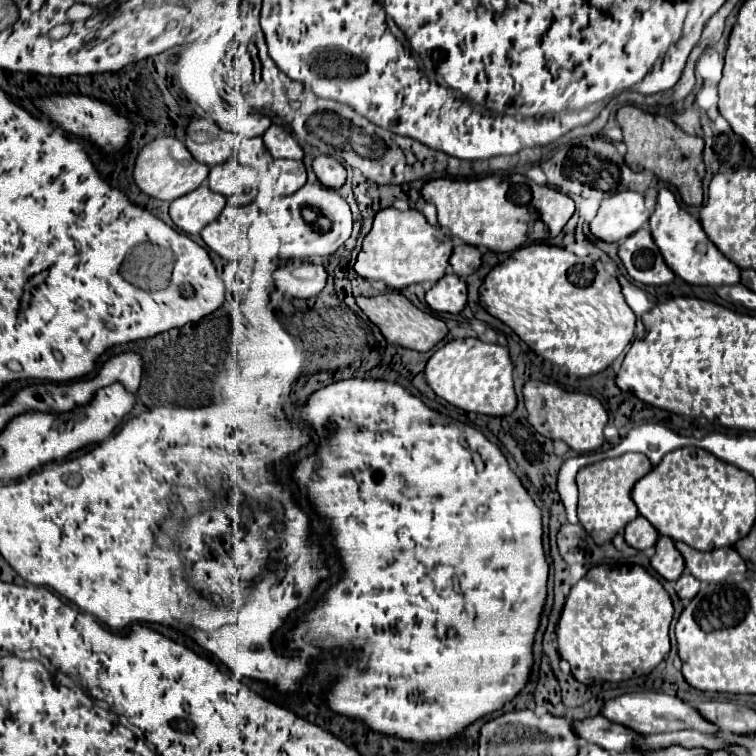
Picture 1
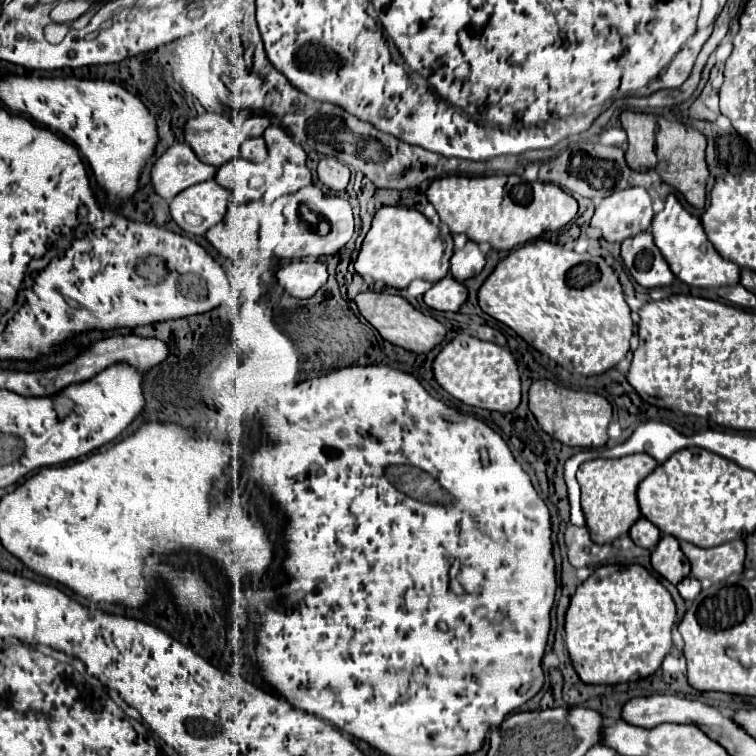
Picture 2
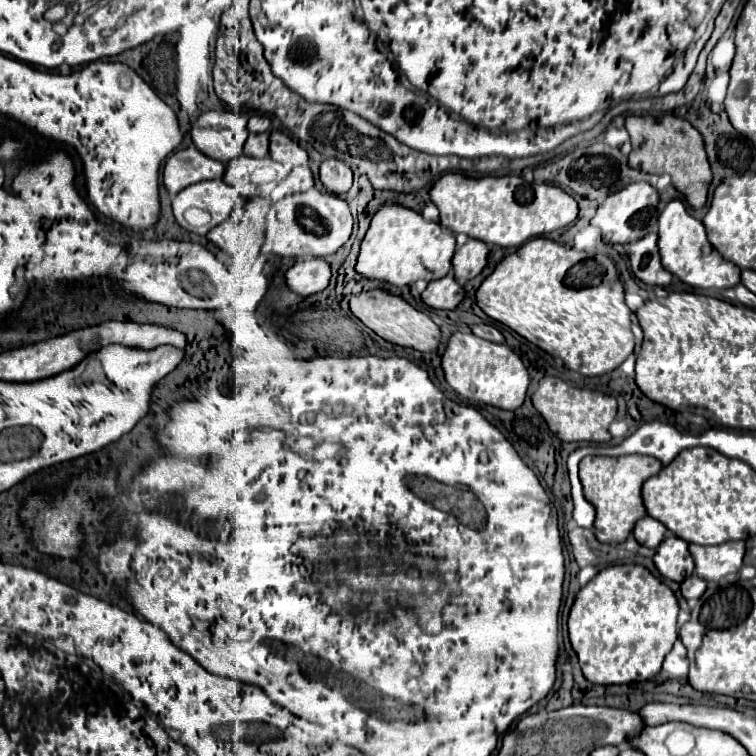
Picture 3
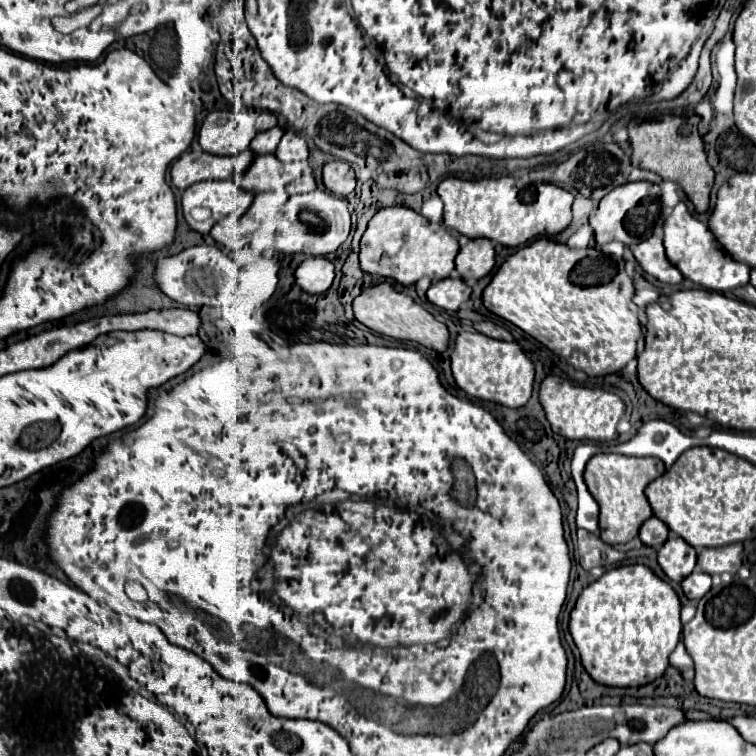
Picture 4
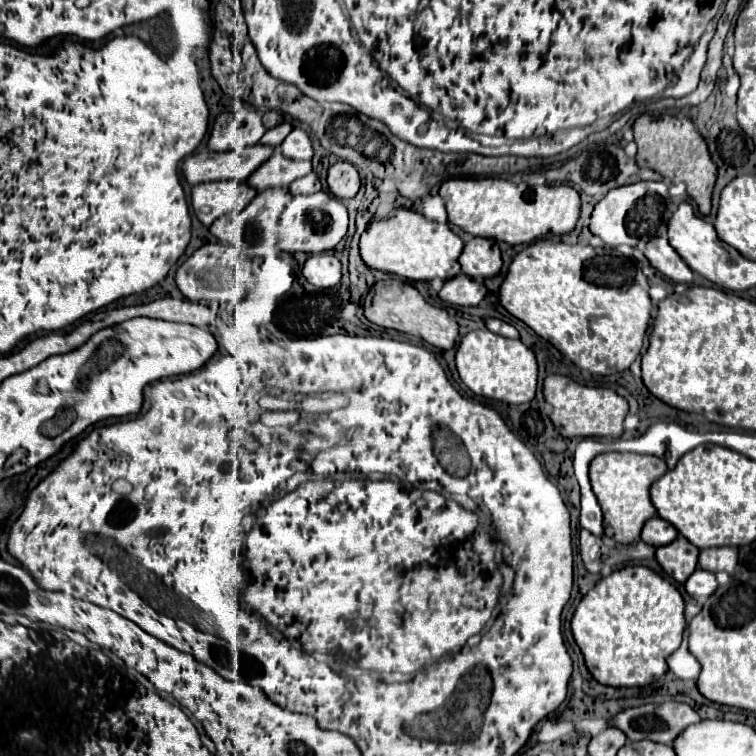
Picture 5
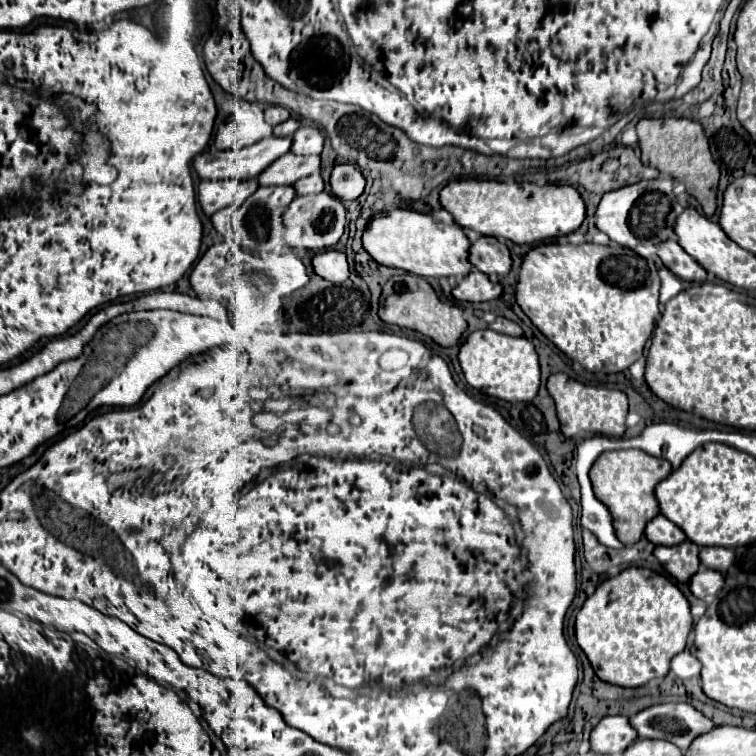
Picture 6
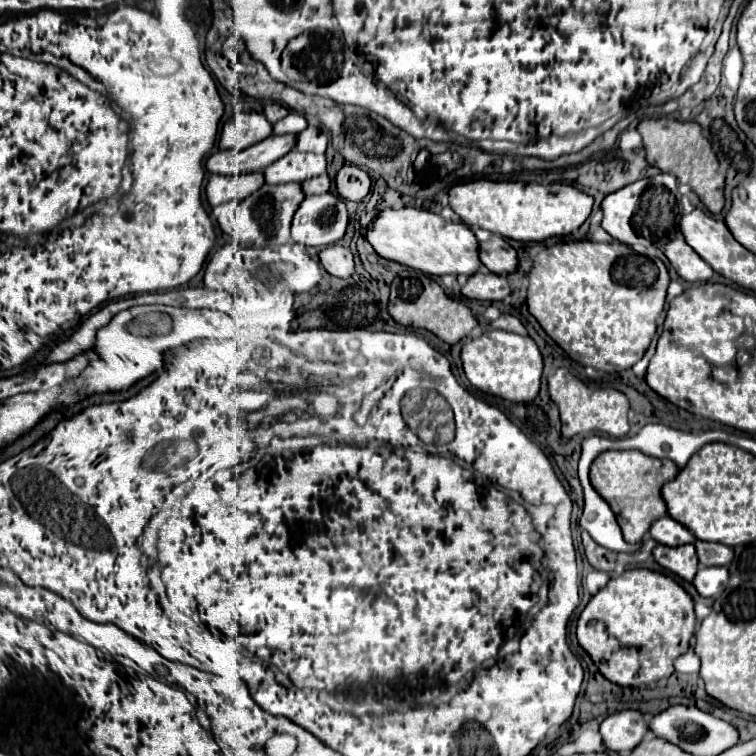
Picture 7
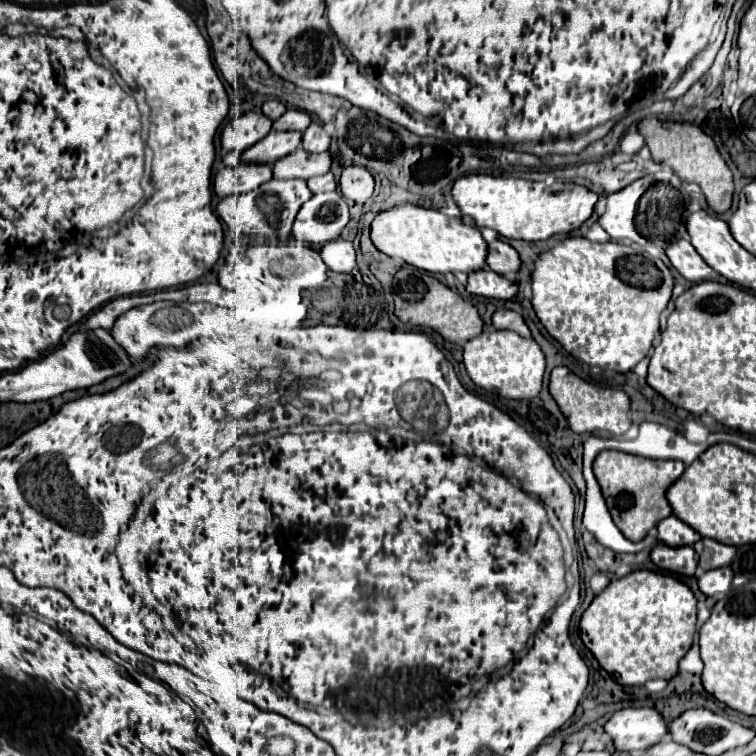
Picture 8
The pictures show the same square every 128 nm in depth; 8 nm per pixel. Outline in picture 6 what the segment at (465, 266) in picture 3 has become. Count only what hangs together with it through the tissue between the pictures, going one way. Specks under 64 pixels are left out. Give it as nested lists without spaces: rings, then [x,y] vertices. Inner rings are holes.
[[[482,236],[476,242],[472,242],[470,248],[470,262],[484,274],[508,274],[512,268],[510,250],[504,242],[500,242],[494,236]]]

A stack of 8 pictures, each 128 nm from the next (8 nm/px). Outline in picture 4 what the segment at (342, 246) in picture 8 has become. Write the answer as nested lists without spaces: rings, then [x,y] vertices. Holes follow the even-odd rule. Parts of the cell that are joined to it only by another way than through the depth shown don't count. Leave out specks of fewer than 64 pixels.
[[[306,258],[294,272],[296,282],[310,294],[322,294],[332,286],[334,264],[328,258]]]

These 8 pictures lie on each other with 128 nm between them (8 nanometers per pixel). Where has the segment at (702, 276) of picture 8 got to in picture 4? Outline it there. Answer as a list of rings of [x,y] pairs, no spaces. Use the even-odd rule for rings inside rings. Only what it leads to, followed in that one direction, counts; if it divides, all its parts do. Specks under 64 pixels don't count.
[[[654,232],[644,242],[632,246],[632,252],[634,252],[636,260],[640,262],[642,270],[652,274],[660,282],[680,284],[684,280],[684,276],[680,276],[680,270],[676,270],[676,266],[670,264],[668,256],[664,252],[664,246],[662,246],[662,234],[660,232]]]

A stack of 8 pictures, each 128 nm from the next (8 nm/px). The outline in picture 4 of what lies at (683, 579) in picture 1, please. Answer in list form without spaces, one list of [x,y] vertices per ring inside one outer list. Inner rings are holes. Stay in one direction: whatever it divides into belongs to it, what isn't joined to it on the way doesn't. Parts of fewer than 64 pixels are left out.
[[[694,570],[684,582],[682,582],[682,588],[684,588],[684,594],[690,598],[690,600],[700,600],[710,588],[712,588],[712,576],[700,572],[700,570]]]

